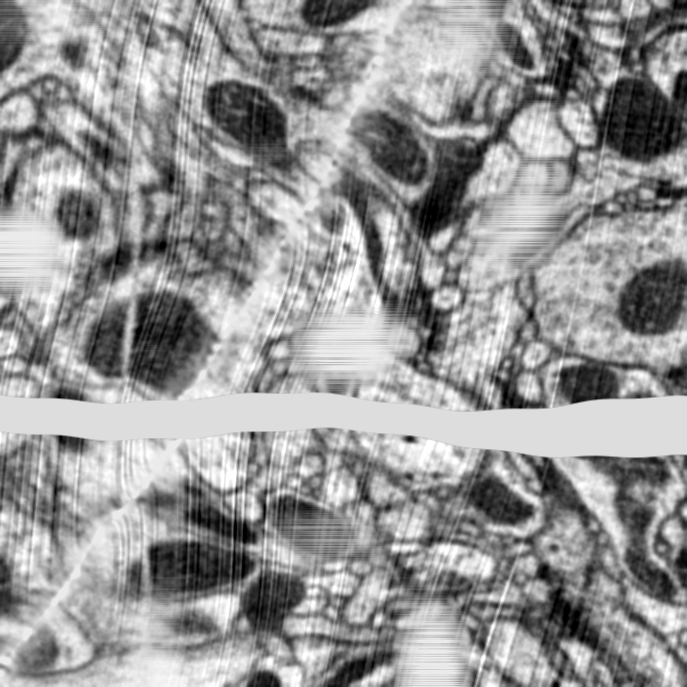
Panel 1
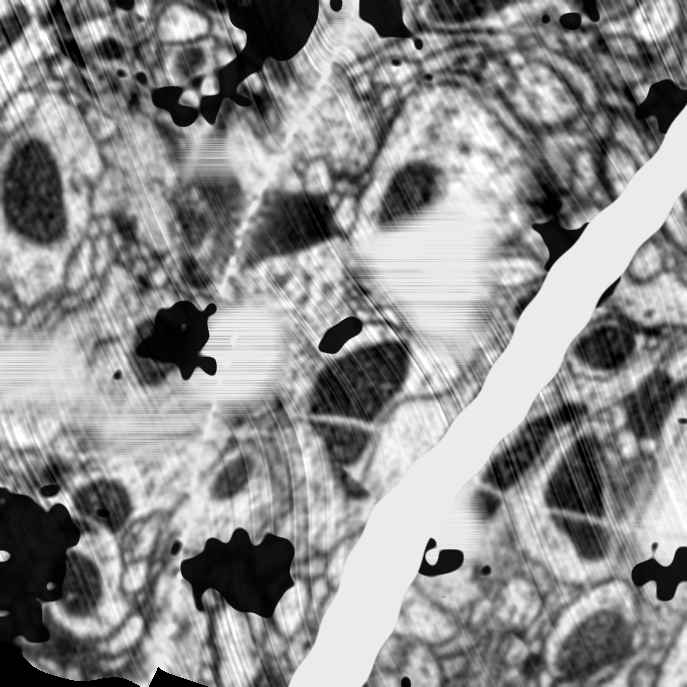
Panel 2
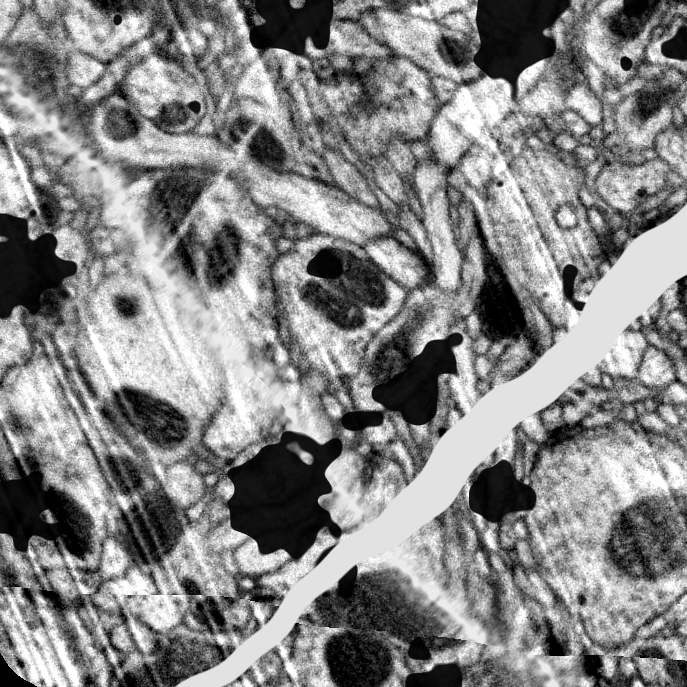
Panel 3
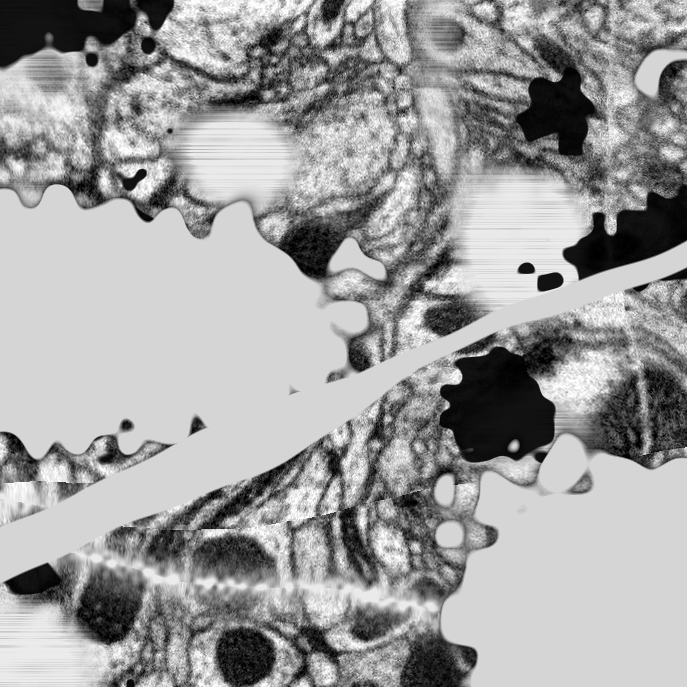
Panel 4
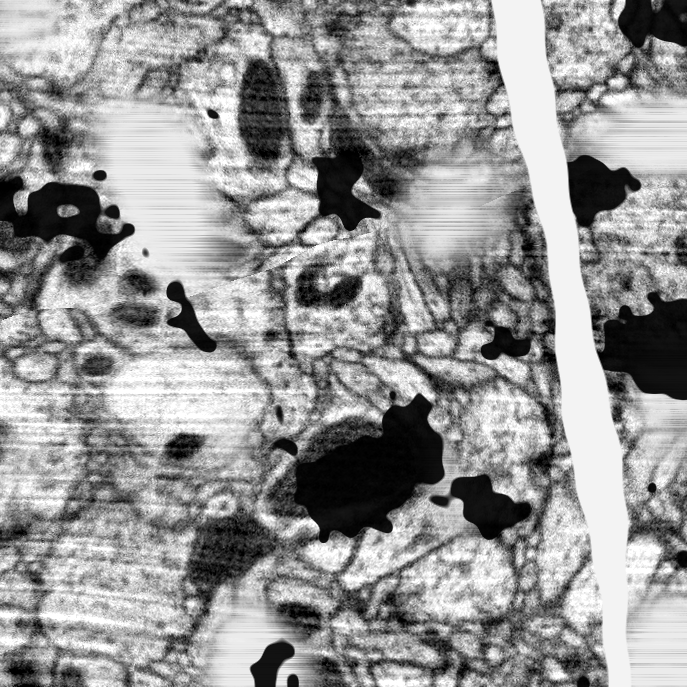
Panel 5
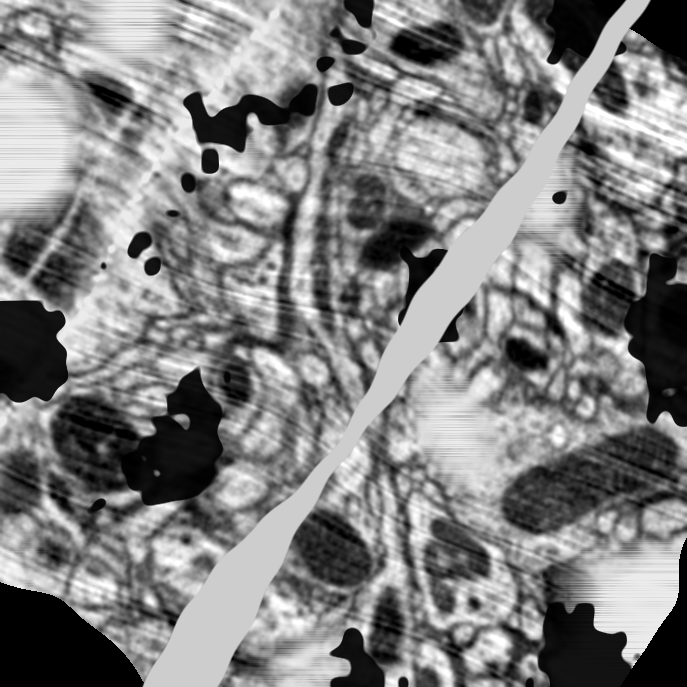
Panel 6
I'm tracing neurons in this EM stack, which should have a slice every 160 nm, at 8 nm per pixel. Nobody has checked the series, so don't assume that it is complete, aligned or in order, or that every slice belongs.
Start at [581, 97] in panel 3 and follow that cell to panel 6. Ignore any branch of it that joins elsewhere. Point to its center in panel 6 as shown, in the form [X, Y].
[514, 72]

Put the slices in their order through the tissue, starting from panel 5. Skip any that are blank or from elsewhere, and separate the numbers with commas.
5, 3, 4, 6, 1, 2

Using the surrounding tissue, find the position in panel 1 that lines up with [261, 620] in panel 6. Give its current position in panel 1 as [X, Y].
[440, 574]

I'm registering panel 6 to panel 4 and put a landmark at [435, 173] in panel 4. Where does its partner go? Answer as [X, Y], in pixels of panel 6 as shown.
[356, 138]

